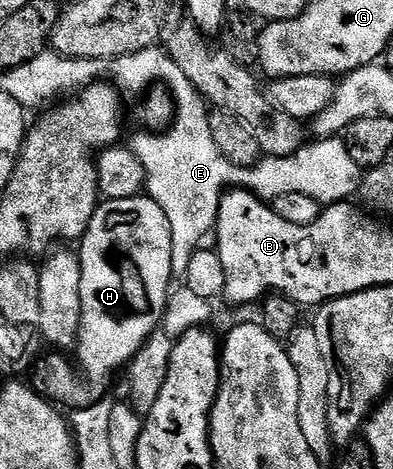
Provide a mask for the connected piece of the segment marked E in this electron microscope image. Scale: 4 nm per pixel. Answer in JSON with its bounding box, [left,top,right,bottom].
[109,47,363,278]

